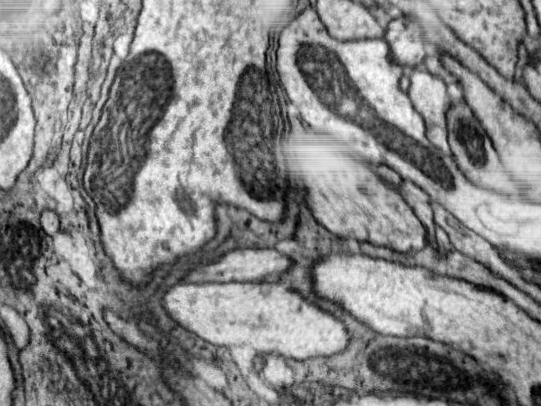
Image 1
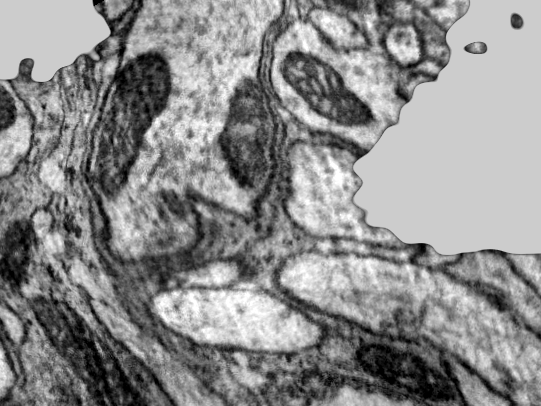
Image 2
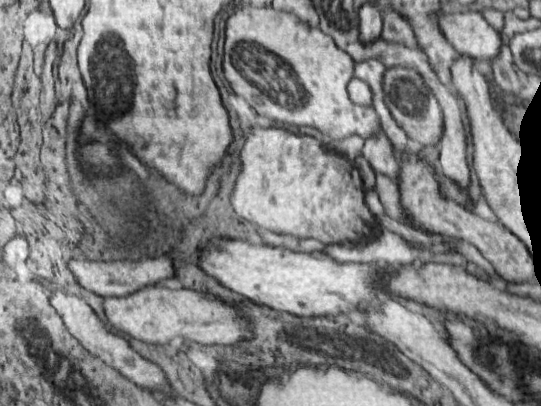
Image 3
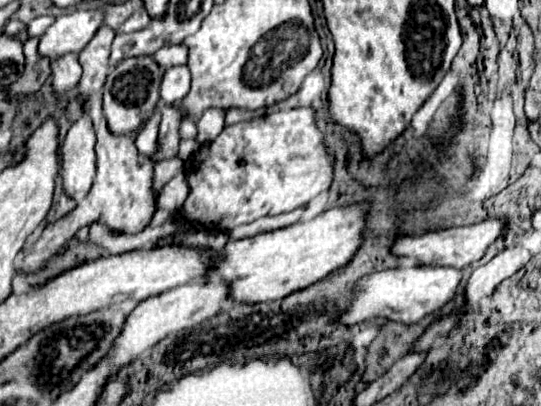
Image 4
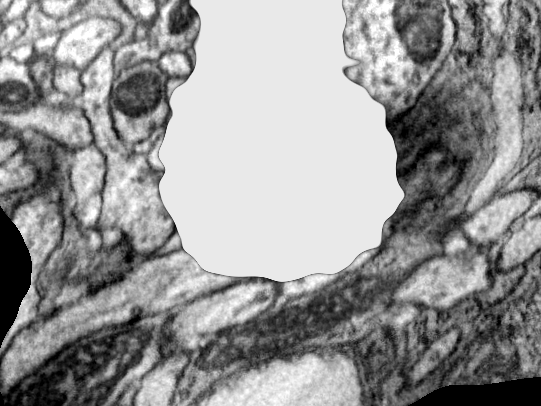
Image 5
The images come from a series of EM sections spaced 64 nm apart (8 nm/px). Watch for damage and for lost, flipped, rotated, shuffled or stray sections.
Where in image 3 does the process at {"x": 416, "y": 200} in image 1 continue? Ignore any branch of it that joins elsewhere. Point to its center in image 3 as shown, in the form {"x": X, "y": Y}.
{"x": 368, "y": 174}

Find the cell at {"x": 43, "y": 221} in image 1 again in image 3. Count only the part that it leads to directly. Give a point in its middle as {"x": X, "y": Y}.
{"x": 16, "y": 252}

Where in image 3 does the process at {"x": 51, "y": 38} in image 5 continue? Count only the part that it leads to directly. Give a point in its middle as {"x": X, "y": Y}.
{"x": 494, "y": 18}

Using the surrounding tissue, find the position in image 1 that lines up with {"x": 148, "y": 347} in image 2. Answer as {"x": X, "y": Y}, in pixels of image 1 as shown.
{"x": 148, "y": 346}

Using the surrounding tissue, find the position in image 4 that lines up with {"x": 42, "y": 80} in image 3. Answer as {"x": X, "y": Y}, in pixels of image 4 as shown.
{"x": 496, "y": 48}

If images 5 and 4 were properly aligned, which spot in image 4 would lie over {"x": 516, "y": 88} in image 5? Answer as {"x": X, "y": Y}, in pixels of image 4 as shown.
{"x": 513, "y": 111}

